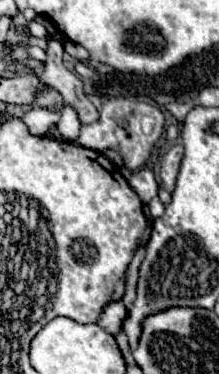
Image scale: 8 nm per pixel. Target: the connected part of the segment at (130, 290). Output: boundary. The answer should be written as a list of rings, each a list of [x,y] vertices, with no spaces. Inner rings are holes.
[[[141,247],[141,249],[135,253],[135,257],[133,257],[133,261],[129,263],[127,273],[125,273],[125,295],[123,295],[123,301],[125,301],[127,309],[129,309],[129,303],[133,303],[135,285],[137,285],[137,271],[139,271],[139,265],[141,265],[143,255],[145,255],[145,247]]]

